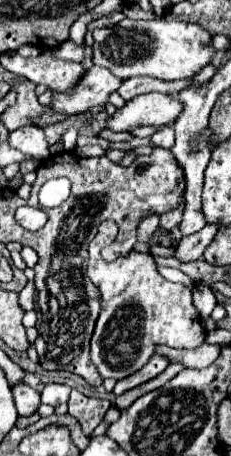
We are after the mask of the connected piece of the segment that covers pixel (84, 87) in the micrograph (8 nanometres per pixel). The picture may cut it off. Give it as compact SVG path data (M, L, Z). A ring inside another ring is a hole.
M92 67L86 71L86 77L70 91L70 93L56 93L52 109L68 115L84 113L92 105L108 103L108 97L118 91L122 79L112 75L104 67Z

